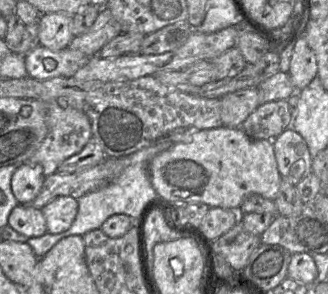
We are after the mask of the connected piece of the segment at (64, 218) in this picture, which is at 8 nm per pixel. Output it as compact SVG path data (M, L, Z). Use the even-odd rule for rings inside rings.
M58 196L41 208L46 220L47 232L57 234L67 231L73 224L78 201L71 196Z

